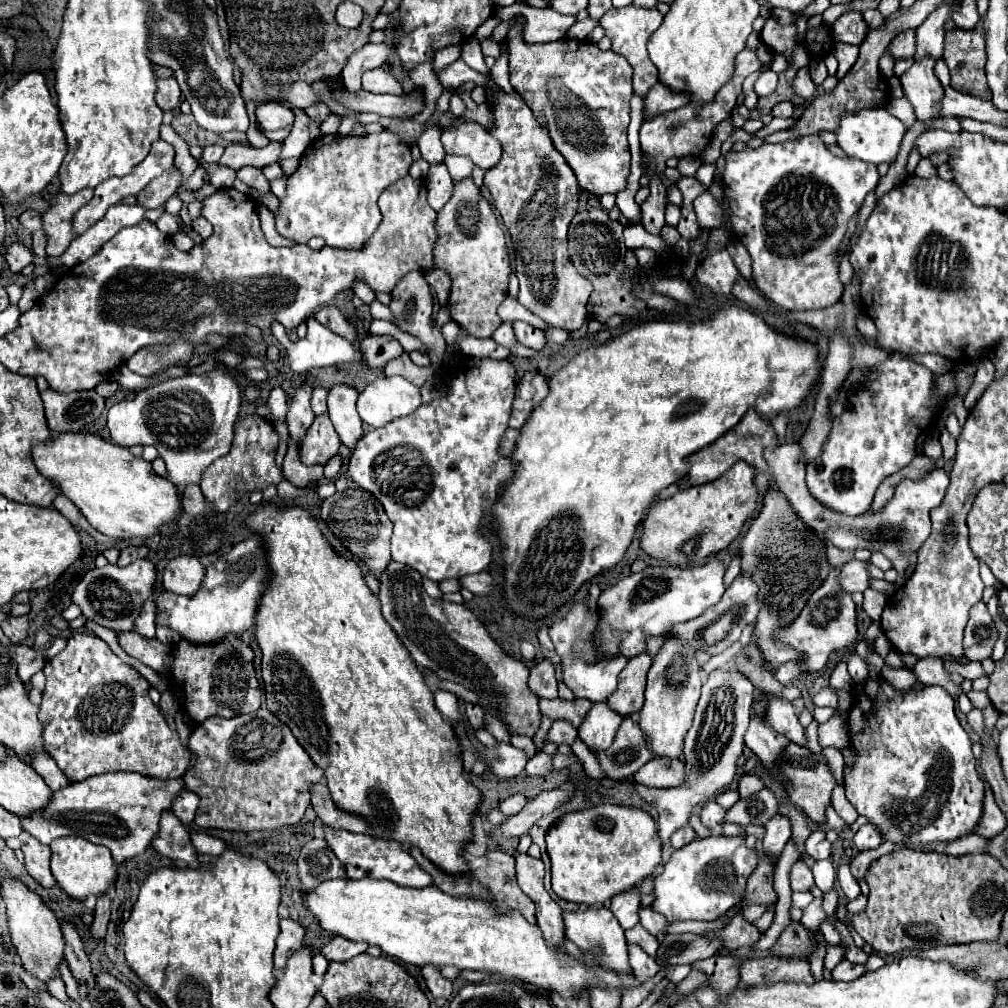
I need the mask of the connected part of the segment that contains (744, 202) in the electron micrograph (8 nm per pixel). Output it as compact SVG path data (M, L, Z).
M807 135L807 137L799 137L793 141L785 141L785 143L777 143L777 145L761 145L759 149L743 149L739 153L729 151L727 153L727 165L725 165L725 173L723 173L723 193L727 197L727 205L729 205L729 213L731 213L731 229L733 235L739 235L739 241L747 247L749 255L751 255L751 263L753 263L753 281L757 285L757 289L771 299L775 305L783 307L783 309L791 309L791 311L807 311L807 309L825 309L835 305L841 299L843 293L843 285L839 281L839 269L835 263L835 255L839 249L839 243L845 235L847 229L847 221L851 219L851 215L855 215L861 205L865 195L875 189L879 183L879 175L877 175L877 167L873 163L857 163L857 159L841 159L835 157L825 143L817 137L817 135Z

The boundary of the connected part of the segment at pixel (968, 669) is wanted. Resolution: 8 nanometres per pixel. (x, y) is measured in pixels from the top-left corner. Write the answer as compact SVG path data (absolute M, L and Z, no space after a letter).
M969 661L969 663L963 663L963 665L951 663L951 665L953 665L953 671L957 671L959 675L963 675L965 679L977 679L977 677L983 675L979 661Z

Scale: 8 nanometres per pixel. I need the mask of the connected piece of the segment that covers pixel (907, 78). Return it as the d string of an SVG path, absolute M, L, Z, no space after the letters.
M917 59L899 81L903 85L905 97L911 101L917 121L921 121L927 129L935 119L941 119L941 95L943 87L935 77L935 59Z

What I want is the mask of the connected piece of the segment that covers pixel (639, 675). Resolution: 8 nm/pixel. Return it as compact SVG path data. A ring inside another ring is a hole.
M641 653L627 661L625 669L619 675L619 687L613 695L609 695L607 705L619 713L621 717L633 715L643 707L643 691L645 691L645 677L651 667L651 657Z

